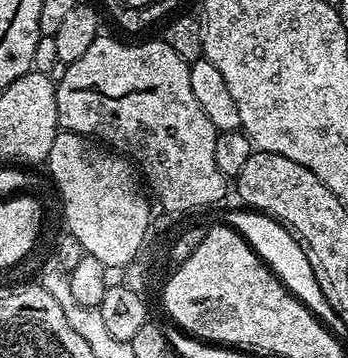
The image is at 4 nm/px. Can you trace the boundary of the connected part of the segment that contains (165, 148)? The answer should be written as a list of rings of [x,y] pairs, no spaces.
[[[100,35],[89,46],[89,51],[85,51],[85,55],[81,55],[81,59],[77,59],[72,65],[66,66],[62,70],[63,74],[57,77],[57,84],[55,86],[60,130],[68,133],[81,133],[84,137],[98,139],[100,142],[110,146],[112,150],[126,155],[137,166],[142,180],[144,182],[147,180],[151,184],[152,190],[150,189],[150,192],[153,194],[153,197],[153,192],[155,192],[156,197],[154,197],[154,200],[156,202],[159,200],[171,213],[187,213],[190,209],[203,209],[206,205],[215,205],[222,199],[227,185],[229,189],[228,178],[224,177],[222,171],[219,170],[217,158],[213,156],[213,143],[215,142],[217,131],[213,127],[213,123],[209,123],[209,118],[205,115],[205,111],[201,111],[201,106],[197,104],[197,99],[193,95],[193,86],[189,84],[190,70],[190,64],[183,61],[181,55],[177,55],[177,51],[173,51],[173,47],[169,47],[162,39],[143,41],[140,45],[126,45],[125,42],[118,41],[115,37]]]

